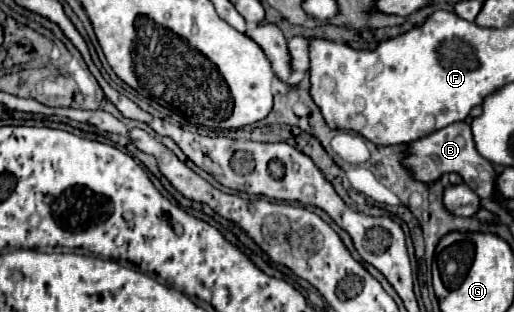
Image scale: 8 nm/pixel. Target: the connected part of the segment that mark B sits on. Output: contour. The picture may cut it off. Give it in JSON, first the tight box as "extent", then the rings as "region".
{"extent":[403,122,495,198],"region":[[[455,122],[449,124],[429,136],[423,136],[419,140],[415,140],[413,144],[407,146],[407,154],[403,158],[403,166],[413,174],[413,178],[417,182],[423,182],[427,186],[433,186],[437,180],[441,180],[443,174],[451,174],[457,172],[461,174],[461,178],[465,180],[465,184],[479,194],[479,198],[495,198],[495,170],[491,166],[489,160],[485,160],[475,144],[473,144],[473,136],[471,136],[471,128],[467,122]]]}

